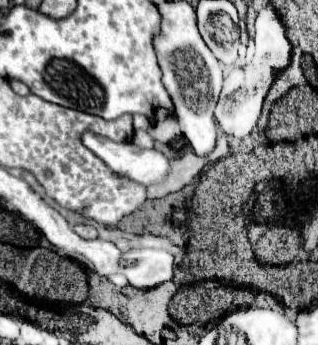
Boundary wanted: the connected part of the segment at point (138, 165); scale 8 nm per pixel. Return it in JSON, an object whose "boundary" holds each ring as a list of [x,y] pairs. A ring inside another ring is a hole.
{"boundary":[[[84,131],[80,141],[114,173],[126,175],[140,185],[160,183],[170,171],[166,155],[156,149],[140,149],[134,143],[116,143],[92,131]]]}

